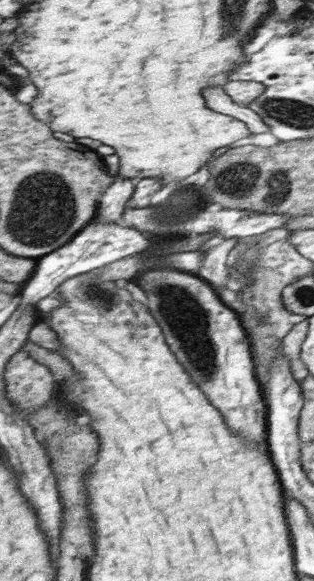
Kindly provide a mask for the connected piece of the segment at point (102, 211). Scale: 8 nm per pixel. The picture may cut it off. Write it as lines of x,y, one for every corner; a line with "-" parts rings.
118,177
117,181
103,194
97,217
103,224
121,222
123,214
128,209
125,206
129,200
132,200
138,181
140,179

